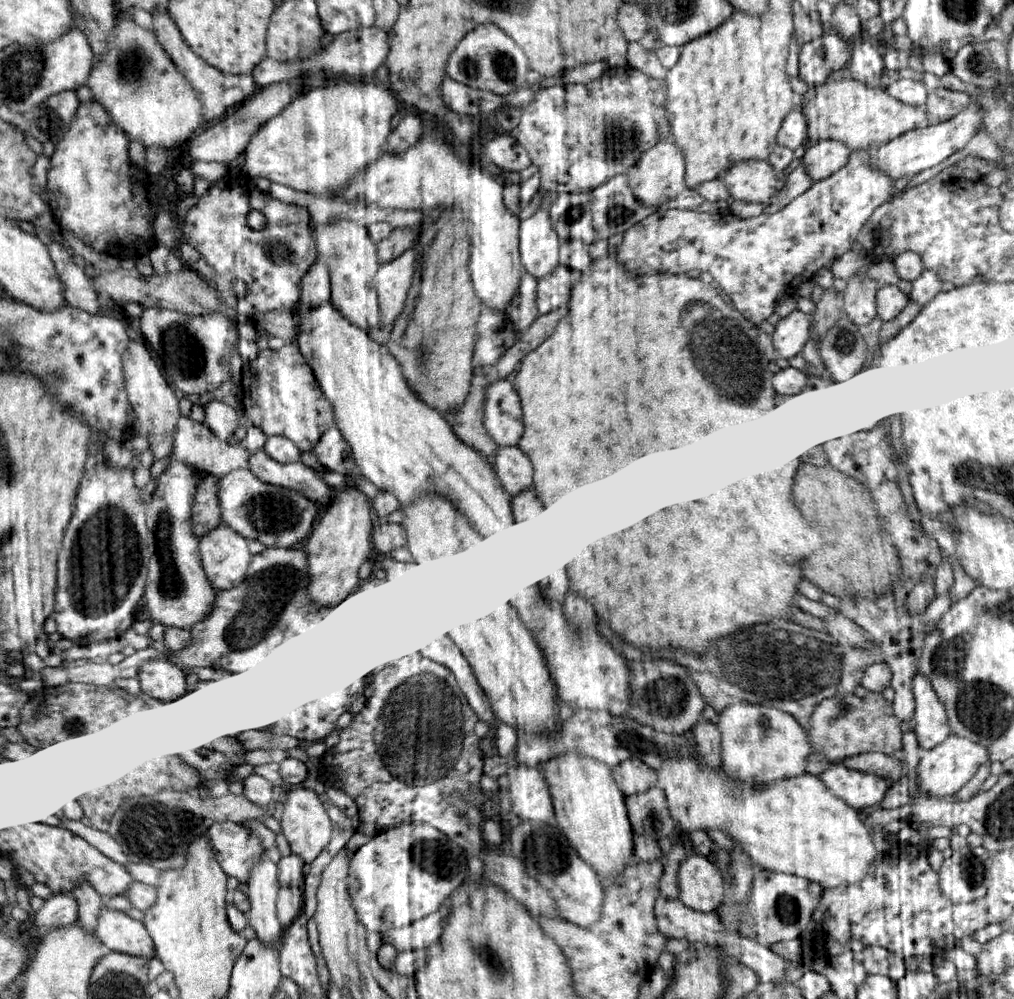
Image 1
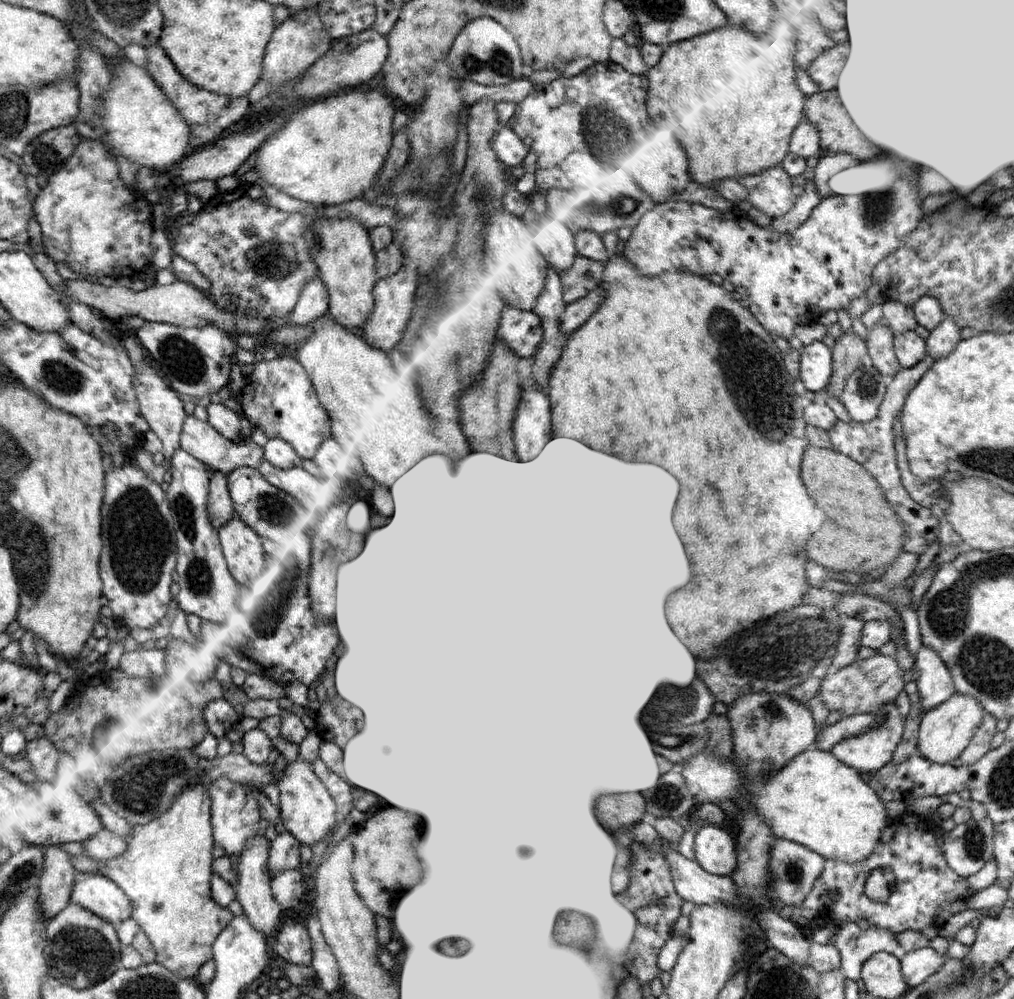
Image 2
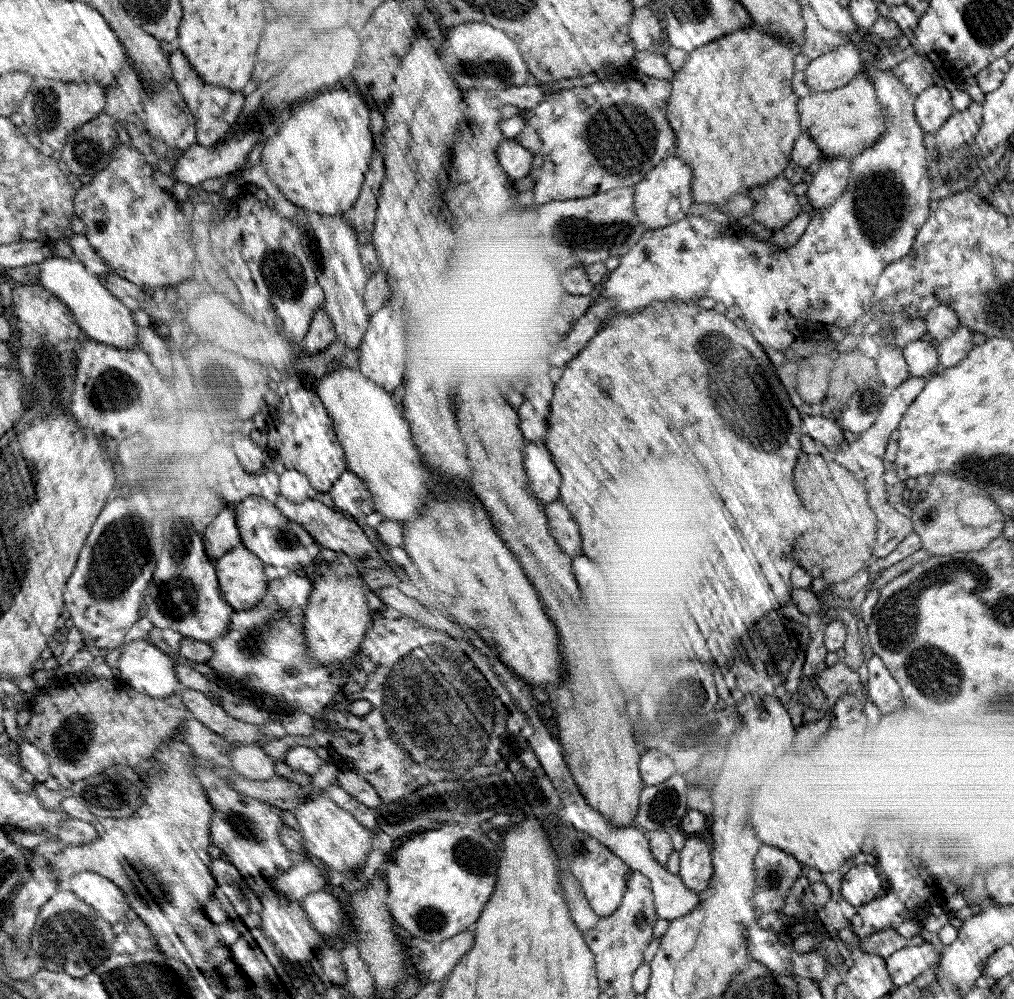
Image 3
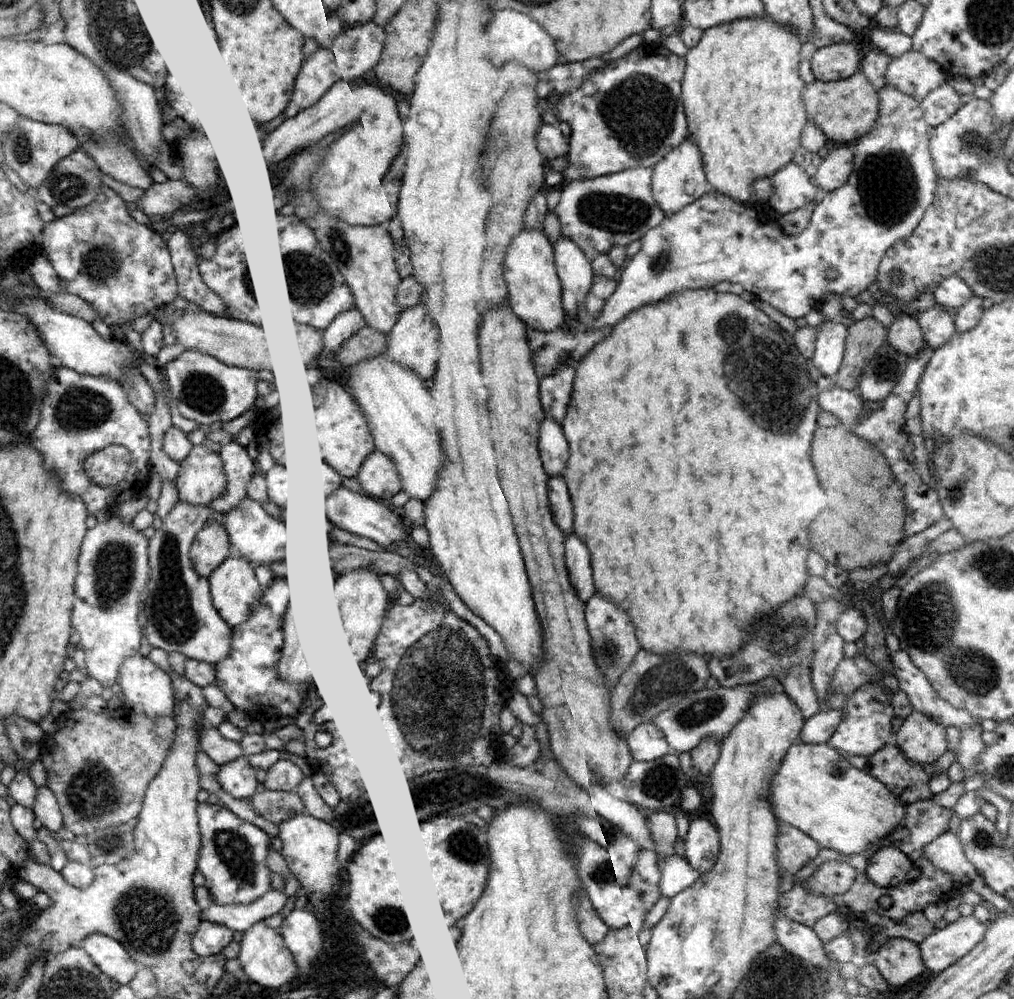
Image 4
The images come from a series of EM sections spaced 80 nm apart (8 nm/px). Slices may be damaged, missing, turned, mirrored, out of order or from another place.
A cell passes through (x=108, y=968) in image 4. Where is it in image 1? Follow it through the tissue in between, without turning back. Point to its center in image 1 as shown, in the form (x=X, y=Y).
(x=116, y=931)

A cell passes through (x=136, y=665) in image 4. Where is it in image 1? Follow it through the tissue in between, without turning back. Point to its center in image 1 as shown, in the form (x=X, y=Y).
(x=161, y=680)

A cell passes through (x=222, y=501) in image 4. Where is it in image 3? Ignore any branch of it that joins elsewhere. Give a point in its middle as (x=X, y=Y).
(x=250, y=456)

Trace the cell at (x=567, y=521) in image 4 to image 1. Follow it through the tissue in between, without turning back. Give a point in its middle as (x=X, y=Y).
(x=515, y=472)

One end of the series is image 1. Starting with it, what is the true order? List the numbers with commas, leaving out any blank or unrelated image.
1, 2, 3, 4

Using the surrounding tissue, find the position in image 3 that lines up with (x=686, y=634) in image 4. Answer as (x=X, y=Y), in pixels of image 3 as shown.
(x=698, y=656)

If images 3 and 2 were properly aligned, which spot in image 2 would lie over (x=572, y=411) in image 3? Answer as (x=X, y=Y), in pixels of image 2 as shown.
(x=586, y=374)

